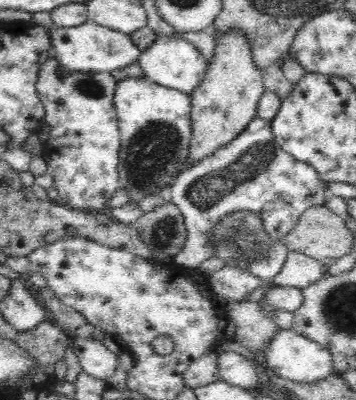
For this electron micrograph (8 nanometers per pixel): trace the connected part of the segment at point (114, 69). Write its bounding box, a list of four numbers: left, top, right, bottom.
[51,22,141,76]

